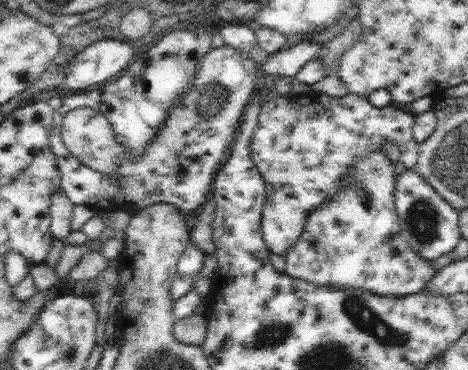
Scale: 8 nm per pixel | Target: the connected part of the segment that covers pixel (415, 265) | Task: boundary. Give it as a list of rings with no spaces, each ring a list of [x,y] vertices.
[[[377,149],[359,157],[353,169],[349,169],[349,173],[341,179],[339,190],[310,212],[304,233],[285,255],[284,274],[319,285],[331,285],[334,289],[359,287],[376,295],[404,296],[423,290],[437,271],[430,266],[432,260],[420,257],[402,239],[395,207],[394,168],[395,164],[390,162],[382,150]]]

